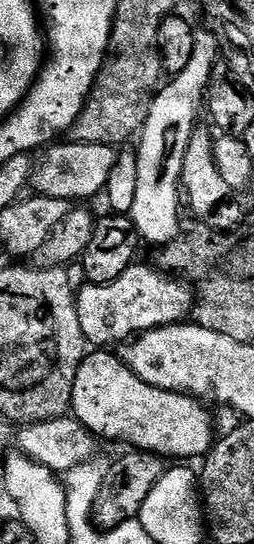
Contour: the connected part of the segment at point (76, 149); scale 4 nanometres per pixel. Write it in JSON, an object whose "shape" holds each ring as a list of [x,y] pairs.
{"shape":[[[76,141],[68,142],[58,142],[56,145],[50,146],[40,156],[42,159],[36,160],[31,182],[32,190],[36,194],[55,197],[56,199],[68,199],[70,201],[93,199],[100,191],[102,194],[109,186],[111,173],[119,158],[118,148]]]}

